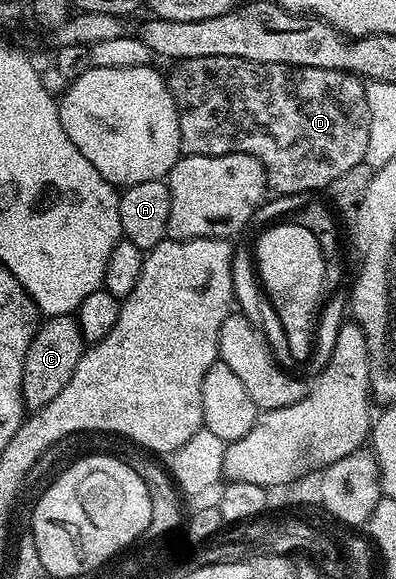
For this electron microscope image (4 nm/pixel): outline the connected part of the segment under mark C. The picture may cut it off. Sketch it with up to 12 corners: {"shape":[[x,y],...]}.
{"shape":[[51,315],[24,357],[22,405],[44,409],[83,350],[74,315]]}

